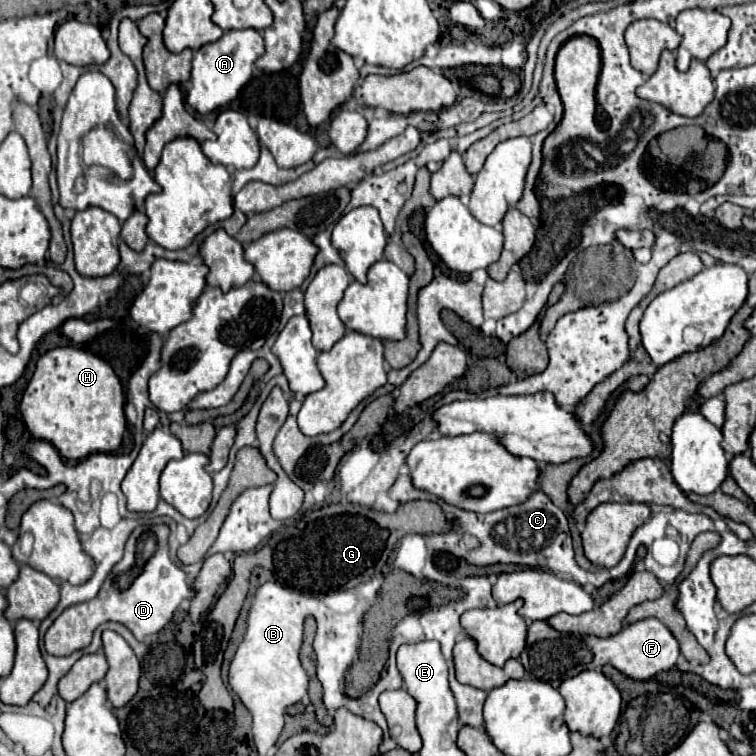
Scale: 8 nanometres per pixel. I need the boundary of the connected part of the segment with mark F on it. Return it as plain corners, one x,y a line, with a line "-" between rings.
641,619
621,629
617,635
603,639
591,635
559,633
549,627
547,621
533,621
527,629
527,649
523,651
521,659
531,677
557,689
565,679
575,677
587,669
601,669
603,665
611,665
635,681
647,681
659,671
669,671
675,667
679,653
677,639
659,619

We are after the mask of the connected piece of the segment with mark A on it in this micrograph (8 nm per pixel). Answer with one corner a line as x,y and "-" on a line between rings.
257,29
225,31
219,41
203,45
193,57
191,89
187,91
187,103
197,113
211,113
215,109
223,109
249,83
249,79
253,75
253,63
263,53
265,53
263,37

